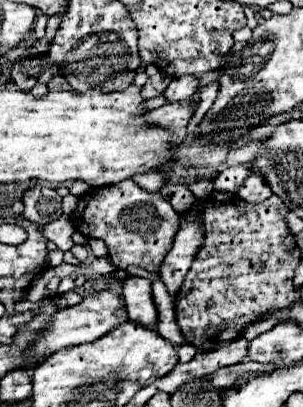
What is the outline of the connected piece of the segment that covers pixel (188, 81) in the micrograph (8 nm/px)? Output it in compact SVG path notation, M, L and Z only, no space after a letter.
M187 74L183 78L175 78L169 88L165 90L165 96L169 102L175 102L175 100L183 100L183 98L191 98L195 92L197 92L197 86L199 86L199 78Z

